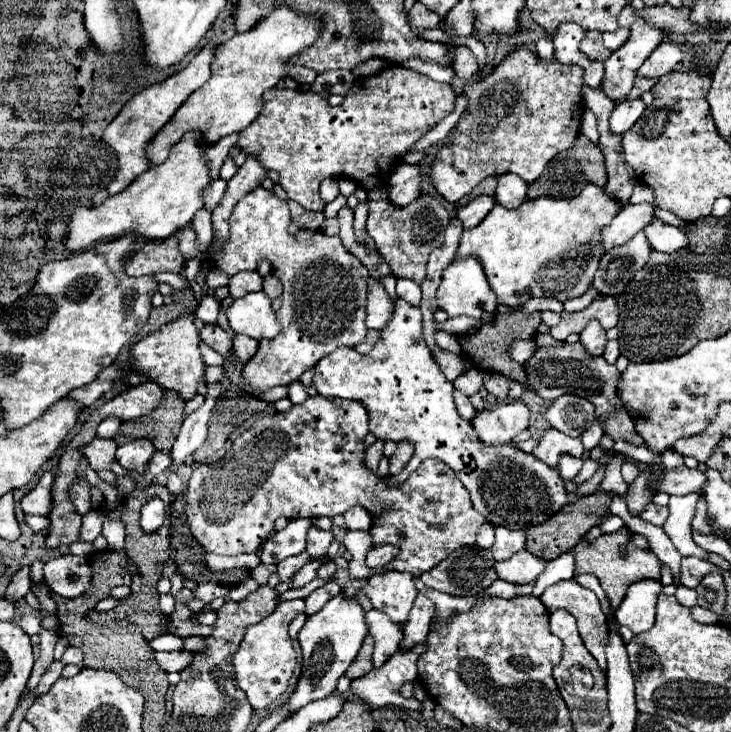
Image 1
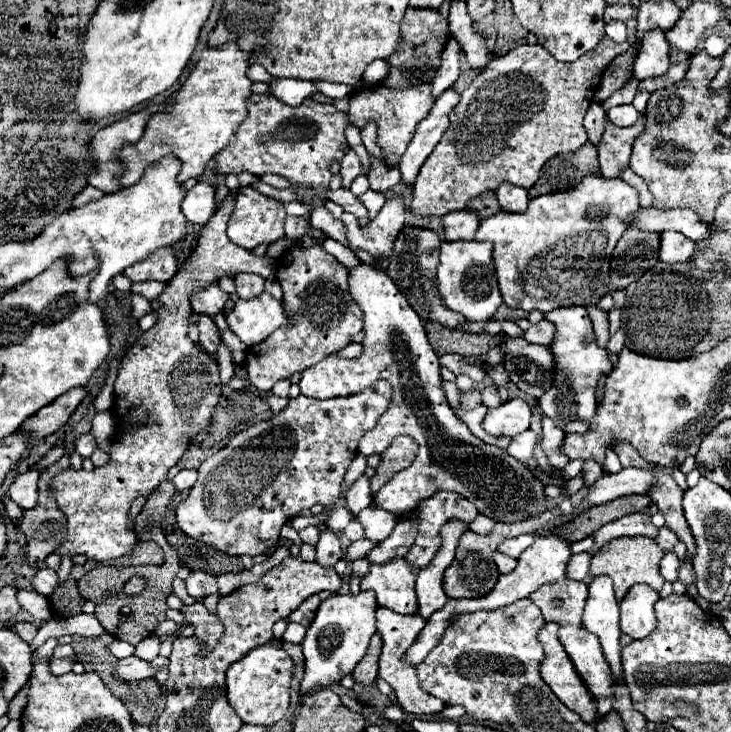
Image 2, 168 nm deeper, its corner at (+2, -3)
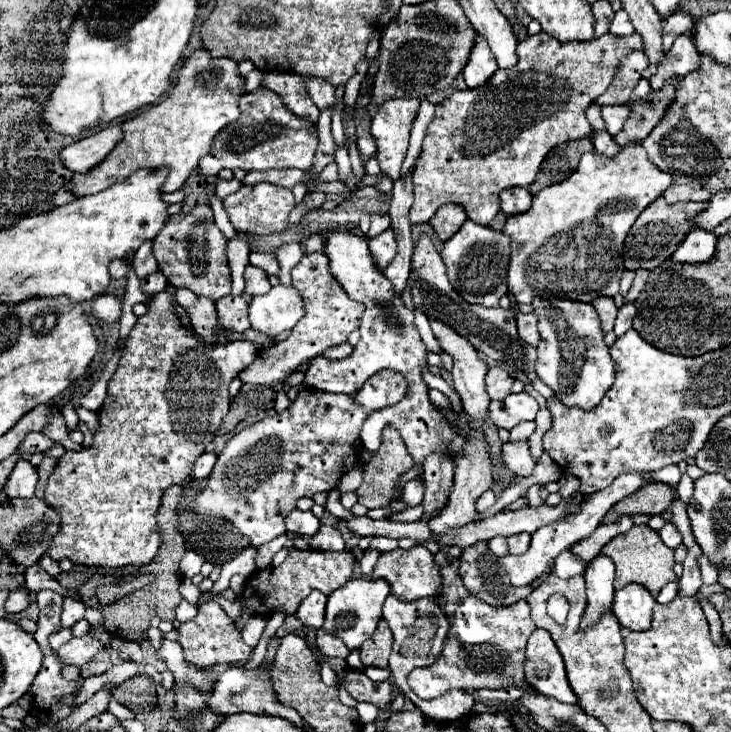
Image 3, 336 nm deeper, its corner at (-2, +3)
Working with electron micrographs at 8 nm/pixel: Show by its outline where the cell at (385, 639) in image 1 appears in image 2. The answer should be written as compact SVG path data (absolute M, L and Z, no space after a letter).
M378 608L376 610L376 628L378 628L378 634L382 636L382 654L380 654L380 670L378 670L378 676L384 678L396 692L396 698L402 706L402 710L406 712L412 712L412 714L438 714L442 708L444 708L444 702L430 696L428 692L422 692L420 688L420 682L418 682L418 676L416 676L416 670L406 666L402 662L402 656L406 652L406 648L416 640L418 632L424 628L426 620L422 620L420 616L400 616L388 608Z

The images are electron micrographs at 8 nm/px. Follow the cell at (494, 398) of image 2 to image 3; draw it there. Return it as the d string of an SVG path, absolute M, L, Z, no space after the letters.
M494 366L486 374L486 392L492 400L502 400L510 394L514 378L500 366Z

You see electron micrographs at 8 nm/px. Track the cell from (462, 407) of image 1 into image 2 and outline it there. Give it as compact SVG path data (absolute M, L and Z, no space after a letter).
M444 382L442 388L446 392L446 398L448 398L450 406L452 408L460 408L460 390L458 390L458 386L454 382Z

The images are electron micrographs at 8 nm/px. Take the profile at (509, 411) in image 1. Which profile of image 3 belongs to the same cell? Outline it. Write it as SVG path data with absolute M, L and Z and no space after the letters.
M510 394L504 400L492 400L490 402L490 420L498 428L512 430L518 422L524 420L534 420L538 412L538 402L528 394Z

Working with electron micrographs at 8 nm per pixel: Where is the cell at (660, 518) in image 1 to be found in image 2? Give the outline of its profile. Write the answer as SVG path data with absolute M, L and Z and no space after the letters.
M644 512L622 516L620 520L604 524L600 530L594 532L596 544L590 550L590 554L594 554L606 542L610 542L614 538L620 538L620 536L648 536L648 538L654 538L654 536L658 536L658 528L650 522L650 516L644 514Z

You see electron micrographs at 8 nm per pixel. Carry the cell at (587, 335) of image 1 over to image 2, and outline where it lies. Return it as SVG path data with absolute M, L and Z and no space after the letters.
M590 306L588 312L590 312L590 320L592 320L592 326L594 326L594 334L596 334L596 344L600 348L606 348L606 344L610 340L610 334L608 334L608 314L598 310L596 306Z

